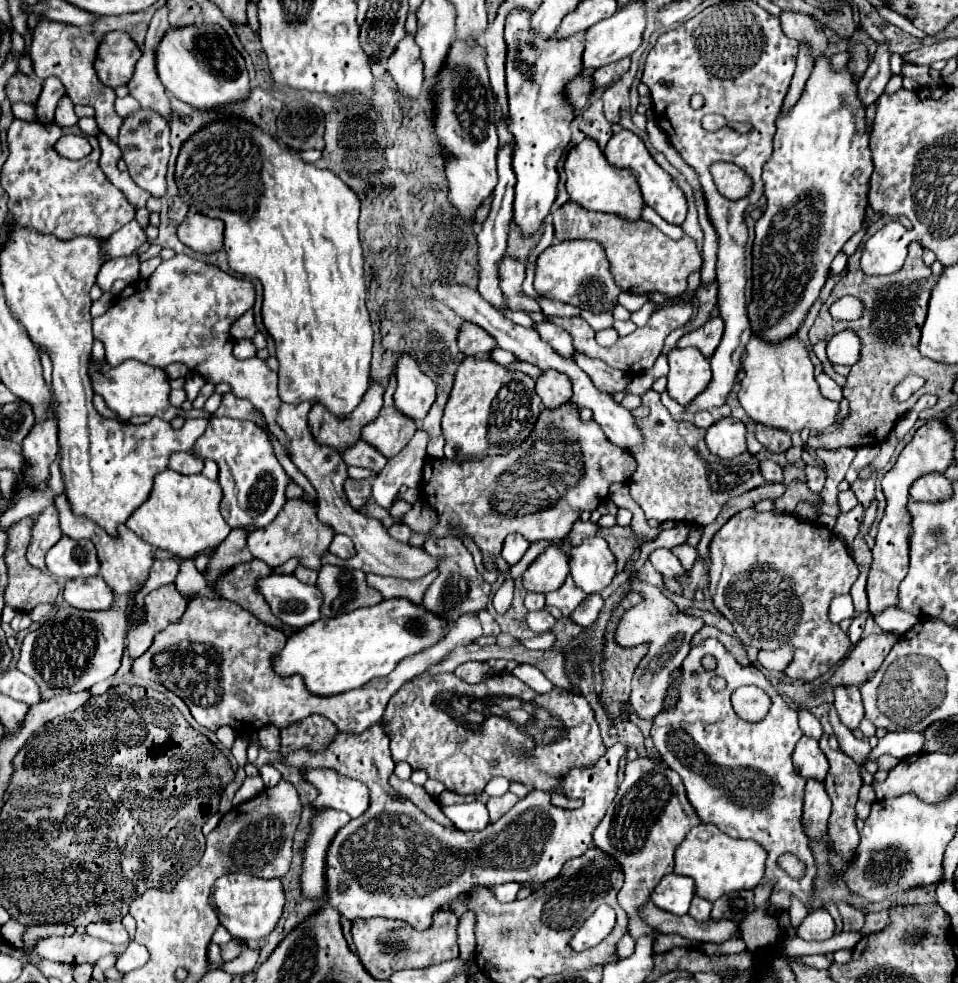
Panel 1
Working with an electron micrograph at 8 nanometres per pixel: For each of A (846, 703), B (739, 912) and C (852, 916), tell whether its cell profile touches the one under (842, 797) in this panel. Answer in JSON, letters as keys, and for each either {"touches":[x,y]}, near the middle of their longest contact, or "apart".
{"A":"apart","B":"apart","C":"apart"}

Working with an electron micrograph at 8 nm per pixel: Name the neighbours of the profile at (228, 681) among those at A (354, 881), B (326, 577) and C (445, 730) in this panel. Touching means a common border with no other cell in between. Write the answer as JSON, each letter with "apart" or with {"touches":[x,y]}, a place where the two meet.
{"A":{"touches":[361,732]},"B":"apart","C":{"touches":[396,691]}}

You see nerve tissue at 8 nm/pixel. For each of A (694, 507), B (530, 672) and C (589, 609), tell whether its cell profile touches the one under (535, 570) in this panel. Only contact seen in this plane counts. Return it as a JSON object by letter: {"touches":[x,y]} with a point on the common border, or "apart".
{"A":"apart","B":"apart","C":"apart"}

